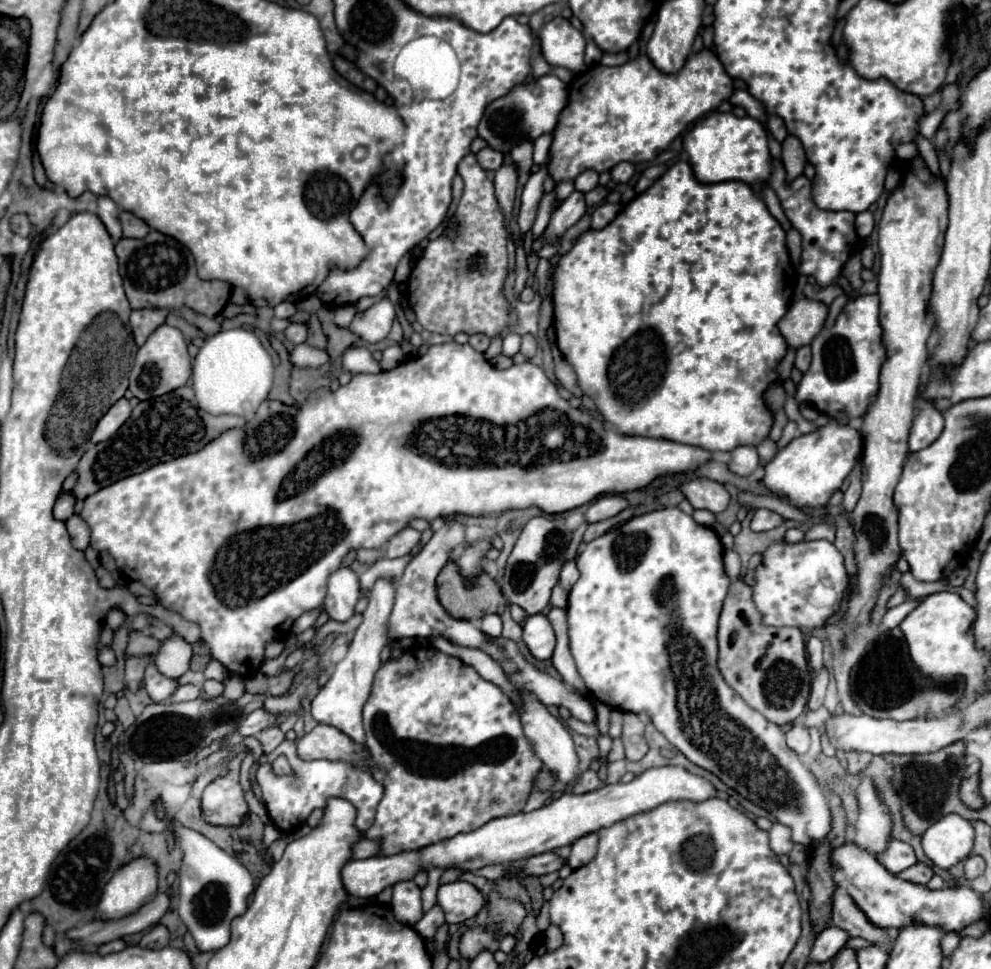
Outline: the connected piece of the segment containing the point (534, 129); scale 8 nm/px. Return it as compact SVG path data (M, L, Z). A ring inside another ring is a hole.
M542 75L530 83L516 85L508 95L492 101L478 125L478 137L486 141L488 147L500 151L504 157L522 141L534 141L536 137L550 133L558 121L558 113L566 105L568 87L556 75Z

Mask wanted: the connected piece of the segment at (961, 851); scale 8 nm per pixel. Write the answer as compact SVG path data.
M946 815L922 835L922 849L938 869L950 869L972 855L974 827L960 815Z

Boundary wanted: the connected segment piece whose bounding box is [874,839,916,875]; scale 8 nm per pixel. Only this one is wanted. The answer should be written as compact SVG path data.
M894 839L888 843L888 847L886 847L882 853L876 853L874 857L876 857L890 873L894 873L894 875L916 863L916 857L914 857L912 847L910 847L908 843L894 841Z

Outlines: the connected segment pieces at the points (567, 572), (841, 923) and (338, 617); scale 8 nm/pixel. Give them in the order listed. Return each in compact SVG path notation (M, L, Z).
M574 561L564 563L564 567L562 567L562 571L560 571L560 585L562 585L566 591L572 589L572 585L578 581L578 577L580 577L580 573L578 573L578 569L576 569L576 563L574 563Z
M836 889L832 895L832 925L848 931L852 937L864 937L870 943L882 945L888 939L886 929L874 927L842 889Z
M340 567L328 579L328 593L324 599L324 611L334 621L348 621L354 615L354 607L360 599L358 577L350 567Z

